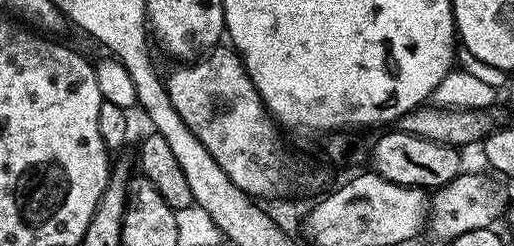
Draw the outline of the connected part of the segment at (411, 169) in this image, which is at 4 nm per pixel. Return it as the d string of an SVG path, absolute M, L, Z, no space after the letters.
M398 130L384 132L387 133L377 137L370 145L369 164L381 178L389 182L397 182L401 186L434 190L453 182L453 178L460 176L464 165L462 166L463 160L459 157L458 147L433 142L429 138L417 138L408 132Z

